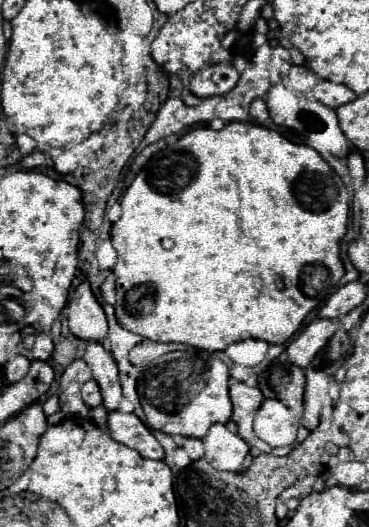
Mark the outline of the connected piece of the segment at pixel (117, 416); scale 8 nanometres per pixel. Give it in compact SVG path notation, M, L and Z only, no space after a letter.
M108 411L108 431L114 441L134 449L140 457L146 457L146 459L164 457L162 445L156 441L156 437L142 425L142 421L134 413Z

